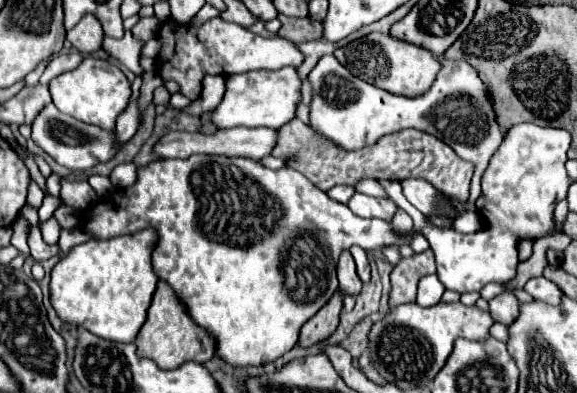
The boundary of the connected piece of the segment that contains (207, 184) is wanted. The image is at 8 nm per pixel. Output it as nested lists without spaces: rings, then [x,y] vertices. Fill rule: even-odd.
[[[216,156],[154,160],[138,168],[138,182],[134,186],[122,188],[114,198],[98,202],[92,214],[94,218],[86,222],[84,228],[96,238],[156,228],[160,240],[152,254],[152,264],[158,278],[166,280],[178,292],[188,306],[190,318],[214,334],[218,342],[216,354],[234,366],[274,362],[294,348],[300,328],[338,288],[336,262],[342,248],[346,250],[354,244],[366,246],[366,250],[410,246],[412,236],[418,234],[410,230],[404,236],[398,234],[390,222],[358,218],[346,204],[334,202],[326,192],[318,190],[304,174],[292,168],[270,170],[250,158],[236,158],[236,166],[216,162]],[[228,242],[248,242],[248,246],[228,246]]]

